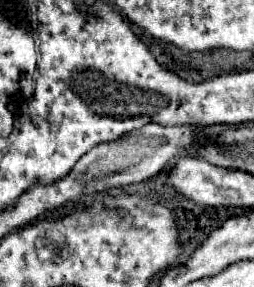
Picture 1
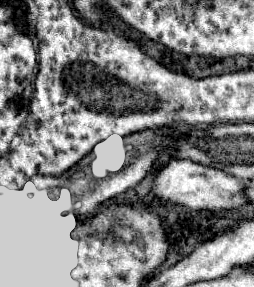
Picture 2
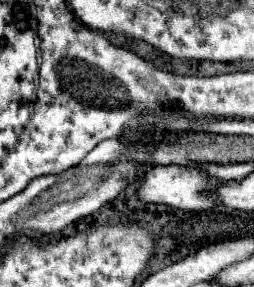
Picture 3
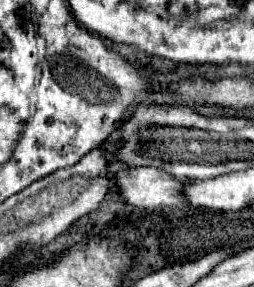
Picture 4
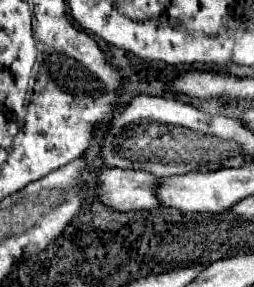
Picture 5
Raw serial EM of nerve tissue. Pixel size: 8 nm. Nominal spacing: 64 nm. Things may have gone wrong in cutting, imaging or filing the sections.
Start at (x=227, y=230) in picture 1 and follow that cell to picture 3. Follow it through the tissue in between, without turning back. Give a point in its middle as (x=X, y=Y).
(x=169, y=284)

